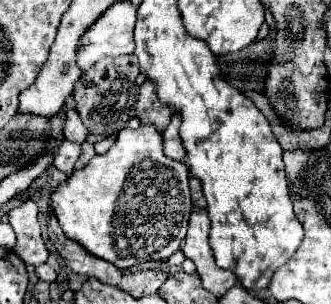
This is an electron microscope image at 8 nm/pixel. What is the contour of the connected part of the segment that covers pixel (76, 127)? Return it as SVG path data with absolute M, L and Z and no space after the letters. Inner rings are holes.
M71 104L71 110L67 110L67 126L65 126L63 134L71 142L83 142L87 138L87 128L83 126L83 122L79 122L75 104Z

